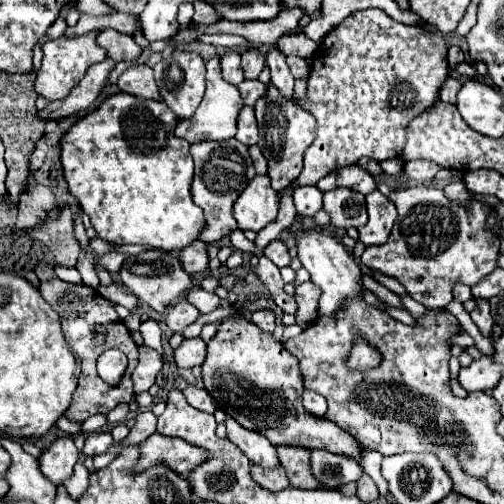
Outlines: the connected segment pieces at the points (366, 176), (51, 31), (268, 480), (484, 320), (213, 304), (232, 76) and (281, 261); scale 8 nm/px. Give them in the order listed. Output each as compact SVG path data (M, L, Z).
M358 165L336 169L336 173L330 173L328 177L322 177L316 187L320 187L320 191L326 193L326 191L332 191L332 189L338 189L340 185L344 185L348 189L356 189L358 193L364 193L364 195L376 189L374 177Z
M59 16L58 19L49 27L46 32L48 39L57 39L64 35L67 28L66 22L63 17Z
M252 465L250 473L252 473L252 479L258 485L262 485L262 489L268 489L268 491L282 491L290 485L286 471L282 467L280 469L262 469L258 465Z
M480 301L480 305L478 305L478 309L474 309L472 313L470 313L470 317L472 317L472 321L476 323L476 327L480 329L480 333L484 335L484 337L490 337L490 333L492 333L492 327L494 327L494 319L492 319L492 315L490 315L490 305L488 305L488 301Z
M192 287L192 289L188 289L186 299L188 299L200 313L212 313L212 311L218 307L218 303L220 303L218 295L208 293L208 291L204 291L202 287Z
M228 51L226 55L222 55L220 59L220 69L222 69L222 77L224 81L238 85L244 81L244 73L240 67L240 55L236 51Z
M272 241L266 249L264 249L264 255L274 263L274 265L278 265L280 269L282 267L286 267L286 265L290 265L290 255L288 255L288 249L286 249L286 245L282 243L282 241Z

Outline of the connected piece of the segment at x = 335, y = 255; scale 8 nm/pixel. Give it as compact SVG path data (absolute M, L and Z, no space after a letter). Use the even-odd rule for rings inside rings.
M300 229L296 233L296 249L298 249L298 259L300 259L302 267L310 273L310 281L322 289L318 315L332 317L334 311L340 309L344 299L360 297L360 291L362 291L362 285L360 285L362 271L356 265L354 257L344 249L342 243L338 243L334 237L318 235L312 229Z

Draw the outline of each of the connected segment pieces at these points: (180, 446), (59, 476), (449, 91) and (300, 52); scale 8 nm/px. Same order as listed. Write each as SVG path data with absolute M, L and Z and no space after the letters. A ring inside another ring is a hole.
M152 433L146 441L140 443L140 459L132 467L132 473L142 473L144 469L150 469L154 463L168 465L174 473L184 475L186 471L200 465L208 453L200 447L188 445L186 441L164 437L158 433Z
M60 437L40 455L40 469L52 483L62 485L62 481L72 475L78 455L80 451L76 449L72 437Z
M454 77L446 79L444 85L442 85L442 89L440 89L440 99L444 103L452 103L454 105L456 103L456 93L460 91L460 87L462 87L462 83L458 79L454 79Z
M294 31L294 35L282 35L276 45L284 55L298 55L302 59L310 59L316 51L316 43L310 41L302 31Z

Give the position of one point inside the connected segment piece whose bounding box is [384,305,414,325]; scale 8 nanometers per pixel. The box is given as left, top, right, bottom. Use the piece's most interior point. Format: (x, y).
(398, 313)

